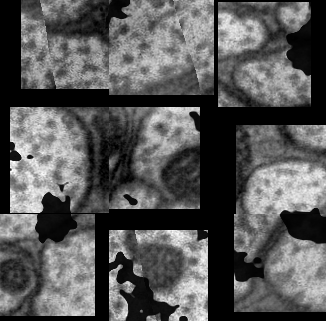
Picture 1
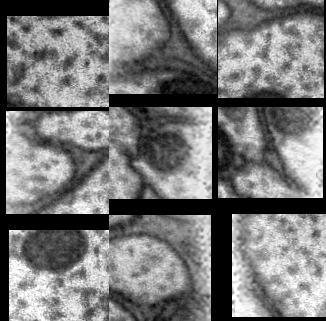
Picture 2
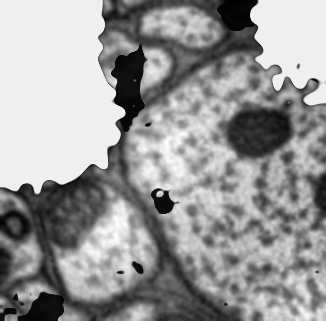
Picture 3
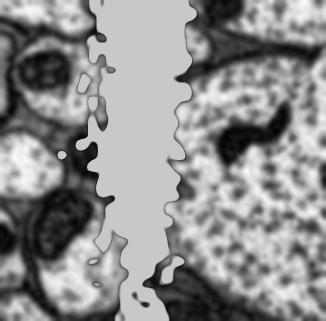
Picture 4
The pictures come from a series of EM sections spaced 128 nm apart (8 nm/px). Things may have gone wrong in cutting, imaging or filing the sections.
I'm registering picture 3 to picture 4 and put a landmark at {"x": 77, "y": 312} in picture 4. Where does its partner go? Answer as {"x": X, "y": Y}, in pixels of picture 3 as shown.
{"x": 86, "y": 297}

